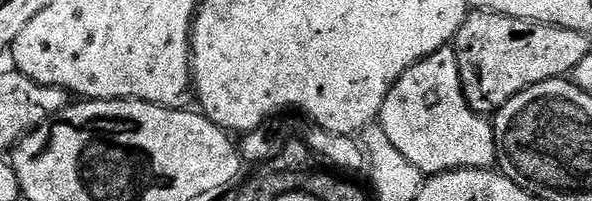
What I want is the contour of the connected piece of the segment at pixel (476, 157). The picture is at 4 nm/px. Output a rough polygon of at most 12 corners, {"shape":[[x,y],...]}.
{"shape":[[451,47],[397,79],[377,124],[424,175],[490,169]]}

